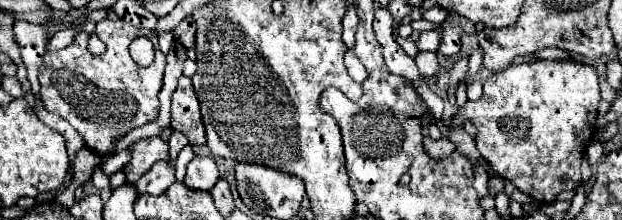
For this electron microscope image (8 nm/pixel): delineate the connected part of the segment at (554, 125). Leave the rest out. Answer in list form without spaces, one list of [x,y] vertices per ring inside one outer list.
[[[536,61],[510,65],[506,71],[490,75],[484,83],[484,95],[478,101],[468,101],[458,107],[450,127],[458,129],[464,121],[470,121],[476,129],[476,147],[482,157],[492,163],[492,169],[508,179],[516,189],[530,195],[540,203],[550,203],[564,189],[562,179],[580,183],[578,167],[582,163],[586,145],[592,141],[598,127],[598,75],[580,61]]]

